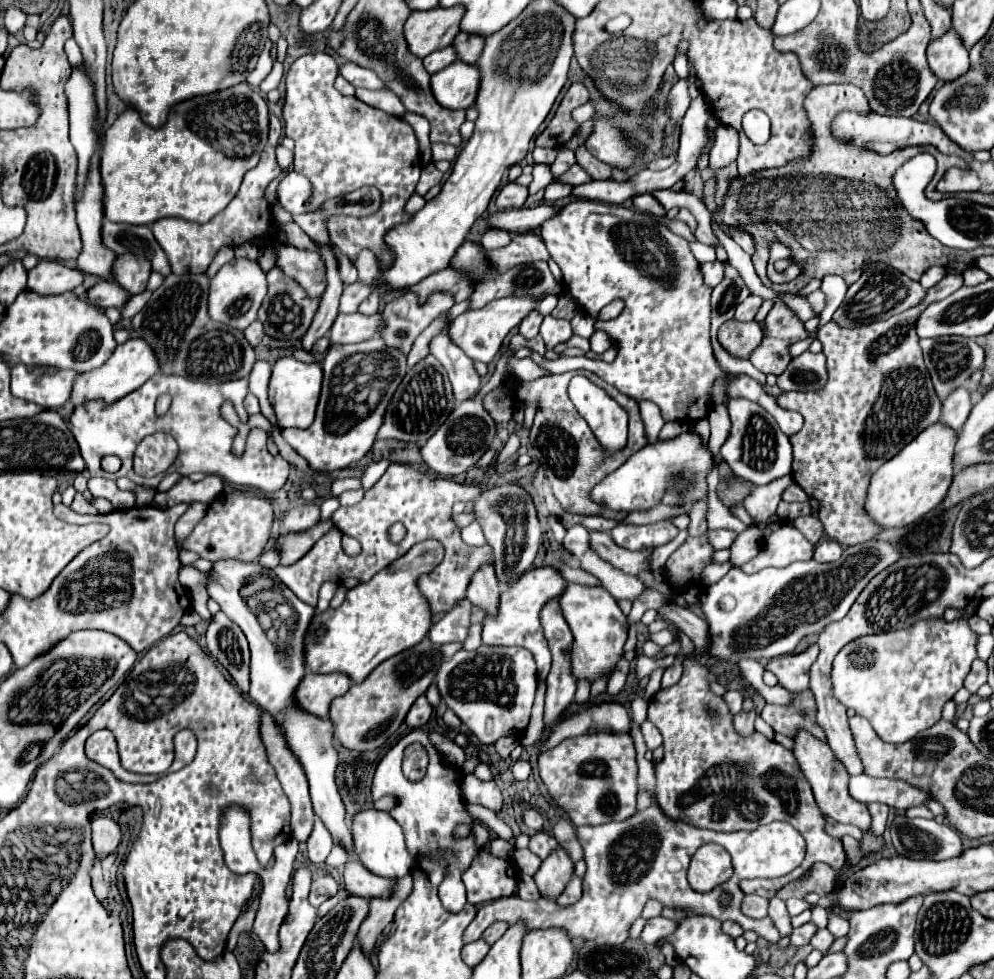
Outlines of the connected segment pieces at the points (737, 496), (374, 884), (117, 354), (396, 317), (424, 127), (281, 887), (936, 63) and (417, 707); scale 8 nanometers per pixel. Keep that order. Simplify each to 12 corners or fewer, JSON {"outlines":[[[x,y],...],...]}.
{"outlines":[[[736,475],[722,479],[718,497],[726,507],[750,493],[748,481]],[[348,861],[348,895],[388,899],[394,881],[372,875],[360,861]],[[128,339],[102,367],[74,379],[68,401],[116,403],[154,373],[144,339]],[[412,291],[382,309],[386,345],[410,353],[414,339],[454,305],[442,291],[418,303]],[[411,112],[402,115],[422,147],[422,161],[430,163],[430,139],[426,117]],[[296,839],[278,845],[262,889],[254,931],[270,953],[288,911],[286,887],[298,853]],[[954,31],[928,45],[940,81],[968,71],[968,51]],[[426,695],[406,715],[408,727],[424,727],[432,717]]]}

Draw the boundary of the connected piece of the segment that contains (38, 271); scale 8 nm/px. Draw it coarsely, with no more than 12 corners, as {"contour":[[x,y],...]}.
{"contour":[[42,259],[28,271],[28,289],[66,293],[84,283],[82,271]]}

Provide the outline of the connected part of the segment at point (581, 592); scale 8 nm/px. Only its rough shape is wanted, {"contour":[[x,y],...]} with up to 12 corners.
{"contour":[[604,587],[560,595],[574,633],[572,673],[614,671],[628,621]]}

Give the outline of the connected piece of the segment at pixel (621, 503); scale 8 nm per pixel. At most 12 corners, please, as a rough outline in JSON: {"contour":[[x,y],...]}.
{"contour":[[694,433],[634,453],[592,499],[612,511],[694,505],[712,455]]}

